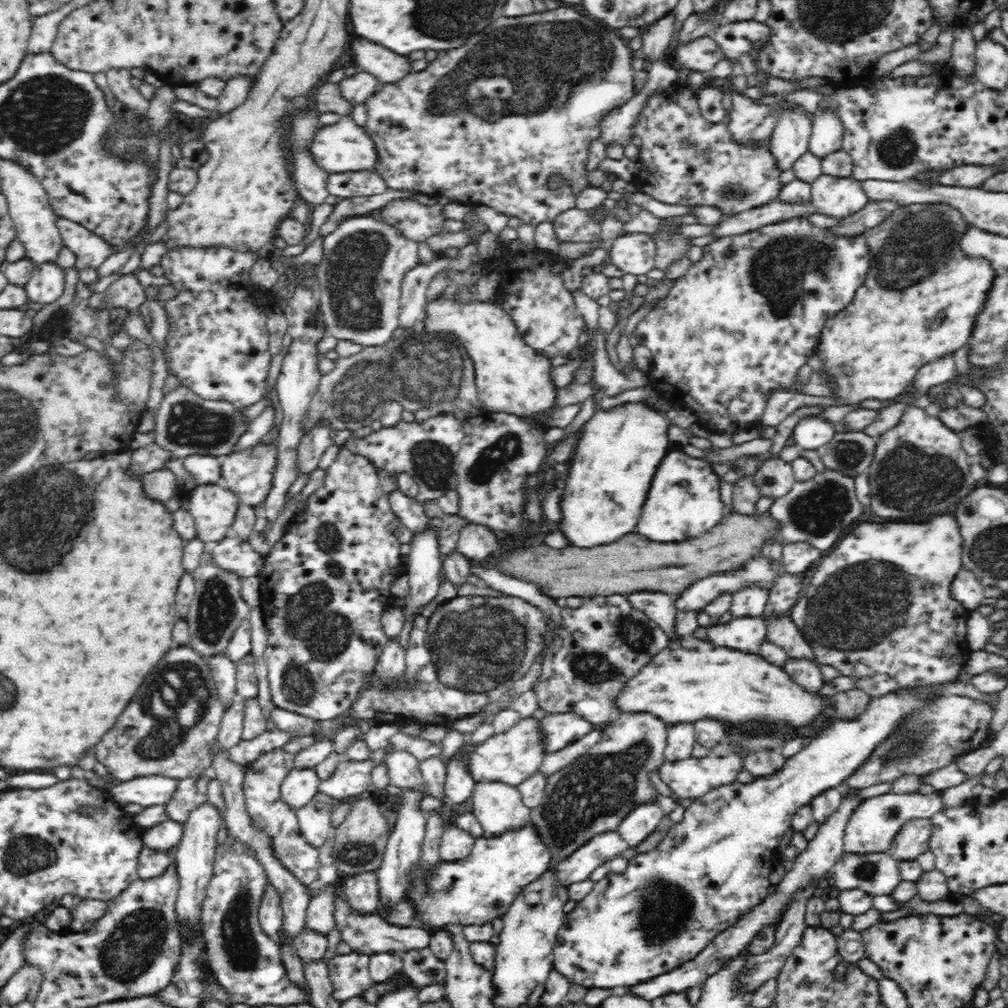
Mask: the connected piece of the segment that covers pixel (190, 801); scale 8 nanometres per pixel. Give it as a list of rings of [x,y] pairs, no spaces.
[[[186,776],[179,779],[179,785],[172,798],[166,803],[169,818],[187,820],[201,799],[196,787],[197,777]]]

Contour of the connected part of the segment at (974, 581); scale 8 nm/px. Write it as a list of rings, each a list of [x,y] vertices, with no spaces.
[[[963,569],[954,576],[949,588],[952,598],[968,611],[977,609],[985,598],[985,587],[980,580],[972,572]]]

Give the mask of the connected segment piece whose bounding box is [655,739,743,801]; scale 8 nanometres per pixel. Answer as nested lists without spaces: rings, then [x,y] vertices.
[[[722,742],[709,749],[707,756],[703,758],[696,758],[692,756],[681,757],[680,760],[668,760],[664,756],[660,760],[660,764],[656,766],[656,772],[659,780],[668,784],[672,794],[675,798],[680,797],[686,801],[692,800],[701,793],[706,792],[708,788],[712,788],[716,784],[724,784],[725,781],[734,780],[737,773],[743,769],[740,757],[736,757],[730,747]]]

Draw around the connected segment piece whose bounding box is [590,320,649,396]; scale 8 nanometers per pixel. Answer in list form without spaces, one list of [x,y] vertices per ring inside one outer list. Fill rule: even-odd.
[[[599,323],[594,328],[594,342],[596,342],[596,366],[592,373],[591,384],[604,387],[606,396],[615,396],[627,389],[642,388],[648,384],[648,375],[640,369],[634,370],[631,377],[626,377],[612,365],[606,353],[606,337],[610,331],[605,330]]]

